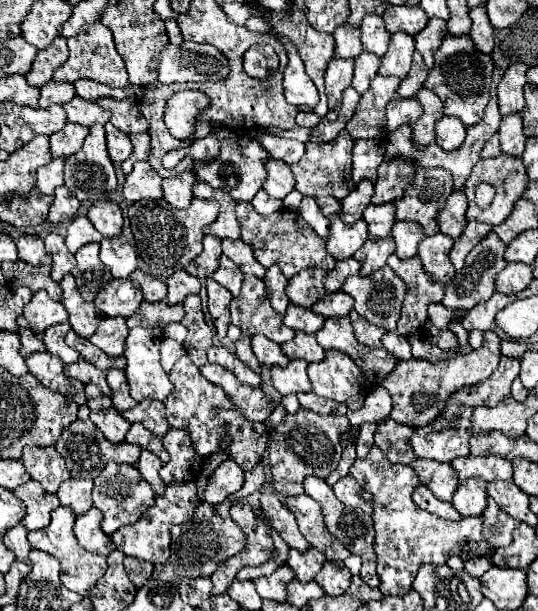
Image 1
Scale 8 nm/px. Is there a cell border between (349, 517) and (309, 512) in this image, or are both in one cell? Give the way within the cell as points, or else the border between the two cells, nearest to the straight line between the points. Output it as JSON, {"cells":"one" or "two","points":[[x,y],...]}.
{"cells":"two","points":[[304,493],[320,504],[325,528],[351,552],[351,555]]}

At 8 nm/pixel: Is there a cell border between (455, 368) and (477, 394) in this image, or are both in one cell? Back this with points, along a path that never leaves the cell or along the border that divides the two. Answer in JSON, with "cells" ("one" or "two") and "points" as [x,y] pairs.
{"cells":"two","points":[[416,430],[437,419],[437,416],[445,409],[446,401],[454,391],[465,386],[478,384],[490,378],[497,368]]}

